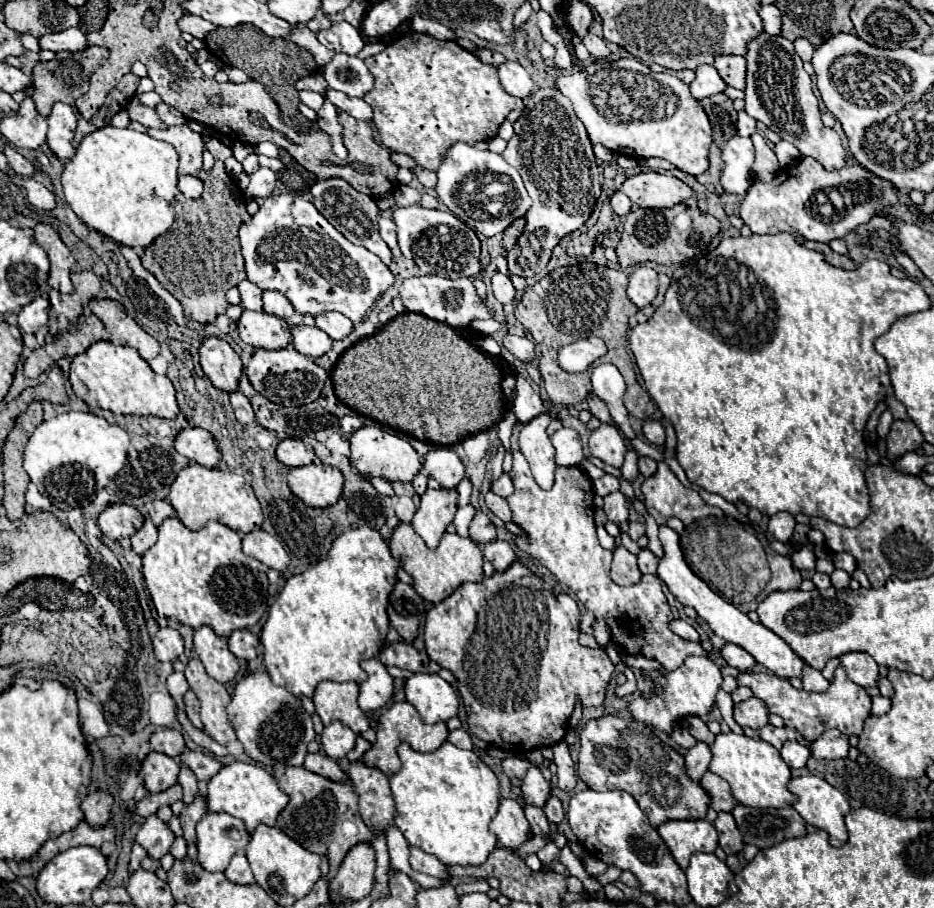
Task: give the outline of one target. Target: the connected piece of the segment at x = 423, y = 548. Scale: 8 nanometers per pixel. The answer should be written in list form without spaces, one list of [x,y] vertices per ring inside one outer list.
[[[399,523],[389,539],[389,547],[393,555],[401,557],[403,569],[413,577],[415,591],[431,603],[441,603],[459,585],[467,581],[483,579],[483,553],[481,547],[471,537],[461,537],[457,533],[443,533],[437,549],[429,549],[425,541],[415,533],[411,523]]]

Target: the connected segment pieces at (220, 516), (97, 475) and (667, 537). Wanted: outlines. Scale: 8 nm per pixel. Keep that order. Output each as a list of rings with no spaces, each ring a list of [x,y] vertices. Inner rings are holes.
[[[189,463],[185,469],[181,469],[171,485],[169,501],[173,509],[177,511],[177,517],[183,521],[185,527],[197,531],[207,521],[219,521],[233,531],[249,533],[263,523],[261,505],[253,495],[251,485],[233,471],[221,471],[221,469],[207,469],[199,463]]]
[[[69,411],[37,425],[27,441],[23,467],[39,493],[47,495],[55,507],[69,511],[81,507],[95,491],[109,485],[109,481],[123,469],[127,449],[129,433],[119,425],[109,425],[103,417],[93,413]]]
[[[661,525],[659,527],[659,539],[663,543],[663,549],[665,549],[665,557],[659,559],[659,567],[657,567],[657,577],[669,587],[669,591],[683,603],[683,605],[689,605],[697,611],[697,615],[701,619],[707,621],[709,629],[729,641],[729,643],[735,643],[739,647],[743,647],[747,653],[751,653],[755,657],[755,661],[759,661],[761,665],[765,665],[769,671],[773,671],[775,675],[779,677],[801,677],[801,667],[805,665],[803,659],[799,659],[791,647],[781,639],[777,637],[773,631],[769,631],[767,627],[763,627],[761,623],[753,623],[745,613],[741,613],[737,607],[733,607],[731,603],[727,603],[719,593],[715,593],[703,579],[699,579],[691,569],[689,565],[685,563],[683,559],[683,553],[681,553],[681,547],[679,547],[679,535],[669,529],[667,525]]]

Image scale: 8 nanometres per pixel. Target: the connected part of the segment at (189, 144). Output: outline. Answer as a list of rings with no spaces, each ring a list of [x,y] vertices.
[[[175,125],[167,129],[147,129],[155,139],[171,143],[179,153],[179,175],[197,175],[201,171],[201,155],[205,151],[203,135],[195,133],[187,125]]]

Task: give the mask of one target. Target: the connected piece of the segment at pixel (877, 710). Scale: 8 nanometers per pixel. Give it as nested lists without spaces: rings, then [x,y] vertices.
[[[877,695],[873,697],[873,709],[871,709],[871,715],[885,715],[891,707],[891,701],[883,695]]]

